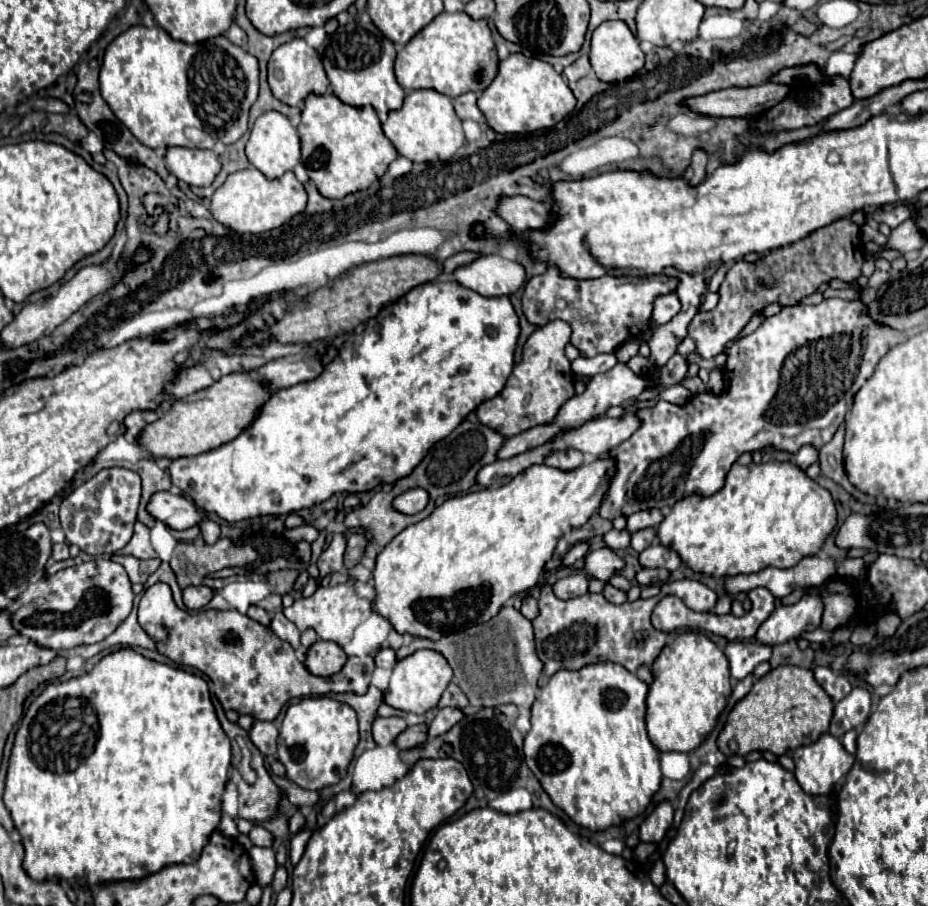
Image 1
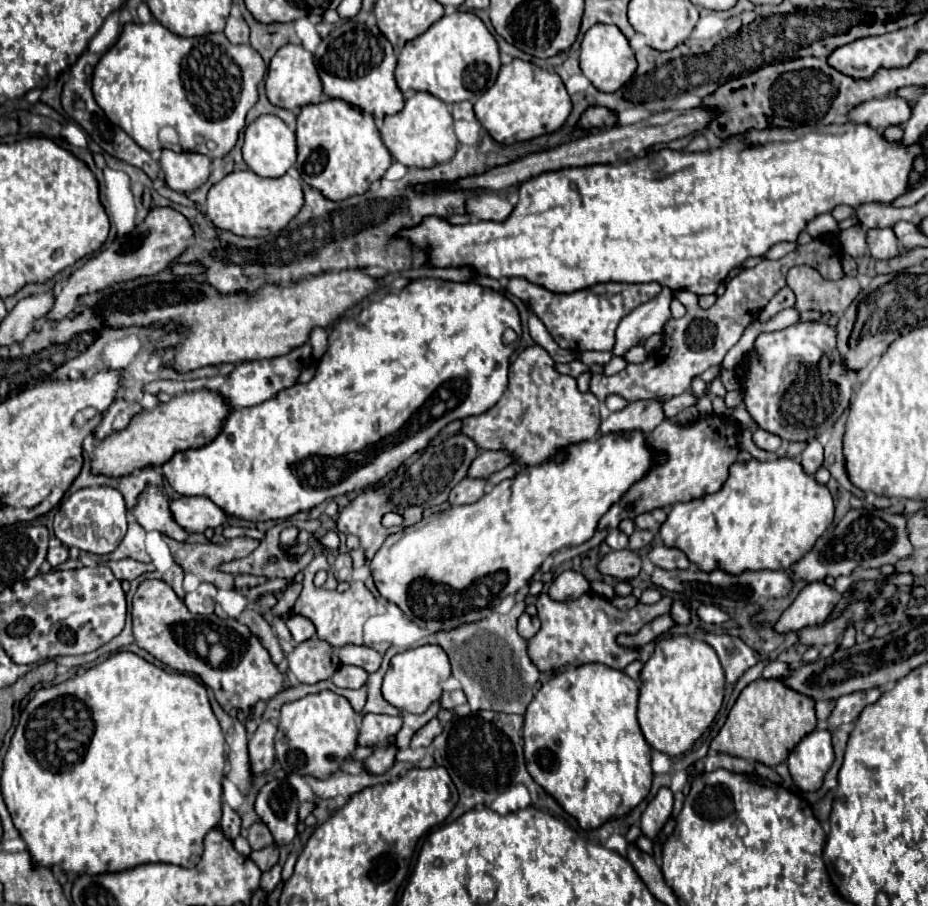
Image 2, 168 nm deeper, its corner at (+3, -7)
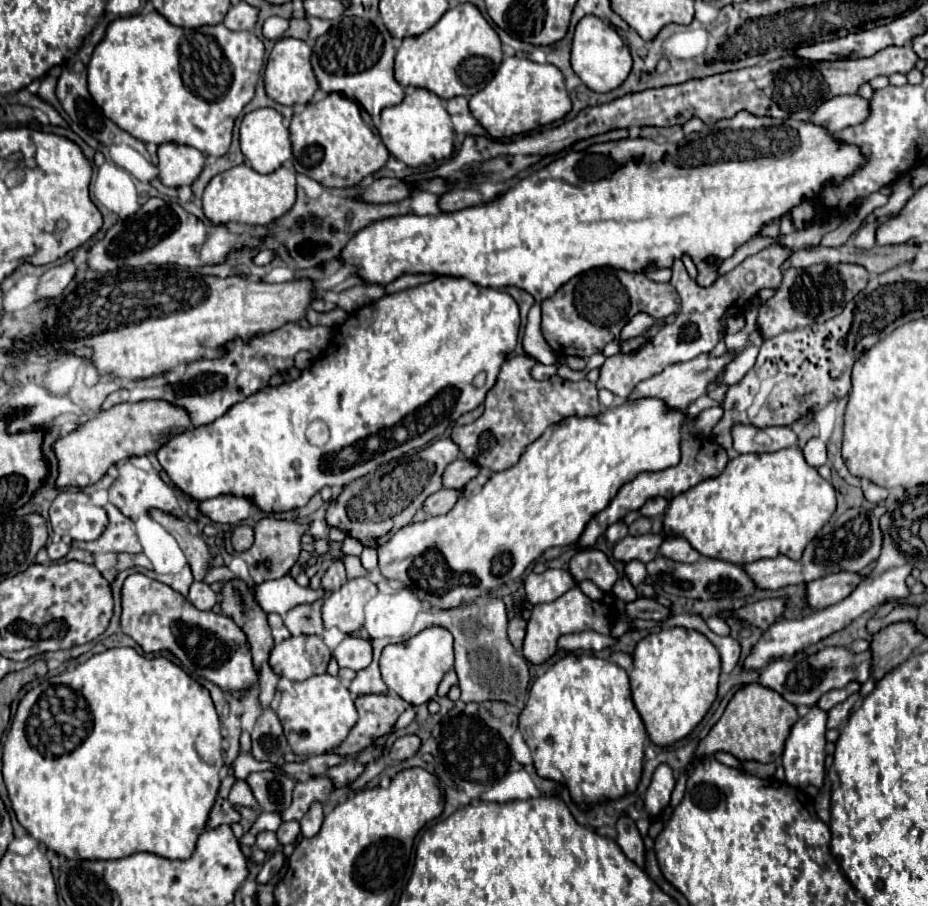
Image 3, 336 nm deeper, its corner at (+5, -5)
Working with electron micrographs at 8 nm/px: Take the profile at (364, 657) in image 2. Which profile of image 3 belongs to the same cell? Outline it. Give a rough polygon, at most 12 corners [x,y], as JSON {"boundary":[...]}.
{"boundary":[[347,635],[333,651],[339,667],[361,671],[371,665],[367,639]]}

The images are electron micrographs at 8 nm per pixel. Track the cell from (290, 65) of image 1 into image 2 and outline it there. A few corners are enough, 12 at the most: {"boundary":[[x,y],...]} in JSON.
{"boundary":[[285,45],[269,63],[269,101],[299,111],[323,95],[313,53]]}

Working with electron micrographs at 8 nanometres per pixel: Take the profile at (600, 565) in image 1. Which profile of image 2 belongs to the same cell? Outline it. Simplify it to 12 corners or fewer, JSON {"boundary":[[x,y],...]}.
{"boundary":[[631,549],[611,551],[599,571],[629,581],[641,571],[641,557]]}

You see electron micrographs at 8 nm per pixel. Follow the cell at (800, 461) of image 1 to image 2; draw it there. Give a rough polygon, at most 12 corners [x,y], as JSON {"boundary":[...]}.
{"boundary":[[811,439],[799,459],[813,475],[823,463],[823,445]]}

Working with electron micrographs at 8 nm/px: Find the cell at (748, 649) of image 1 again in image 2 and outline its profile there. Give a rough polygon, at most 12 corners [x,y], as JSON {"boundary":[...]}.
{"boundary":[[705,631],[717,651],[727,683],[735,683],[759,661],[739,637]]}

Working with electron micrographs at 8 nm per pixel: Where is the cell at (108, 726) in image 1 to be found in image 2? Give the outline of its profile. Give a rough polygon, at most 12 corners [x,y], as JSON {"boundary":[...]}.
{"boundary":[[119,651],[23,709],[1,791],[35,865],[195,867],[207,689]]}

